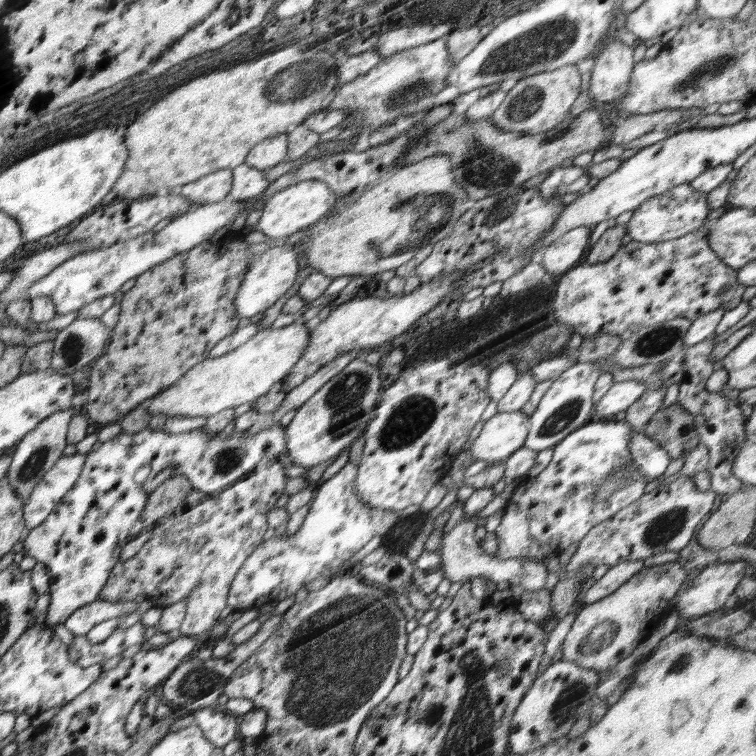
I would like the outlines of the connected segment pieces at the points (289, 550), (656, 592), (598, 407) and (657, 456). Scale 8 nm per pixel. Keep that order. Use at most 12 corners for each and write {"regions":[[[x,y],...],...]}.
{"regions":[[[346,463],[308,515],[252,552],[234,611],[296,596],[398,522],[356,496]],[[644,566],[612,594],[581,604],[561,659],[622,642],[624,664],[664,624],[688,571]],[[615,383],[595,404],[596,419],[614,419],[648,389]],[[630,431],[634,467],[651,479],[671,461],[658,441]]]}

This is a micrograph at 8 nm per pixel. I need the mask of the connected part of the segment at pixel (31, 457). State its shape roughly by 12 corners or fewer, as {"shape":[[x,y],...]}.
{"shape":[[74,408],[52,413],[15,445],[10,477],[24,503],[63,458]]}

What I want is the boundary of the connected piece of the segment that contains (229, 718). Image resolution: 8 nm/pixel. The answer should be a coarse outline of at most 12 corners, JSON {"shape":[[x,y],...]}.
{"shape":[[208,707],[196,711],[194,724],[223,748],[238,733],[238,716]]}

